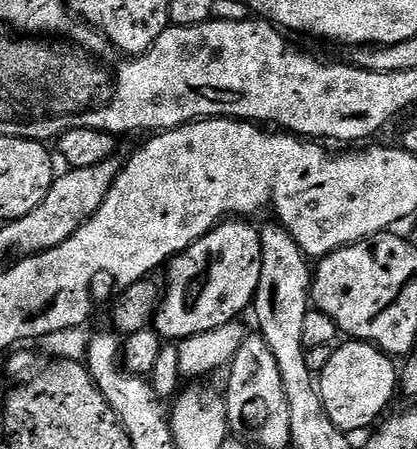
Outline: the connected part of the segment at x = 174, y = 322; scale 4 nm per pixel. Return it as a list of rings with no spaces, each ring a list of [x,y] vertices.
[[[224,219],[185,252],[171,258],[165,269],[167,286],[162,286],[159,310],[156,311],[153,322],[155,332],[164,342],[178,343],[191,336],[201,335],[202,332],[238,322],[243,317],[242,313],[252,308],[257,283],[261,283],[261,239],[259,229],[251,224],[247,219]]]

